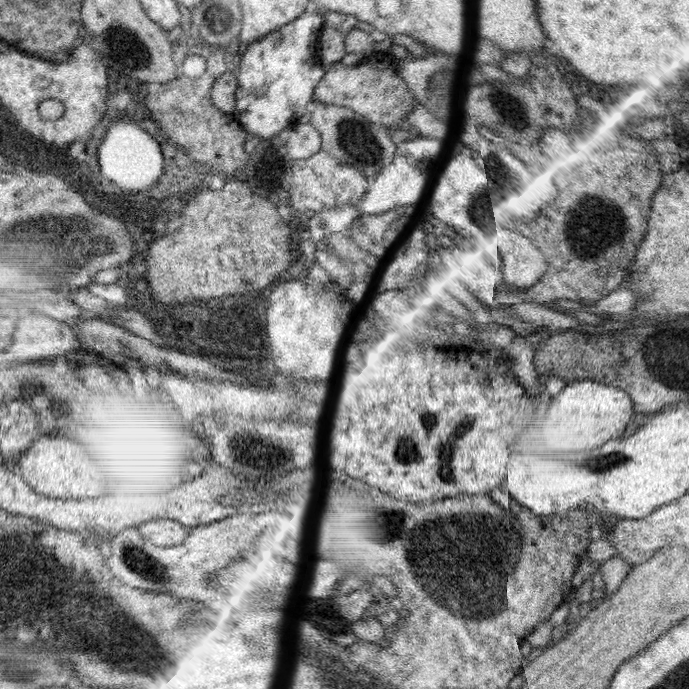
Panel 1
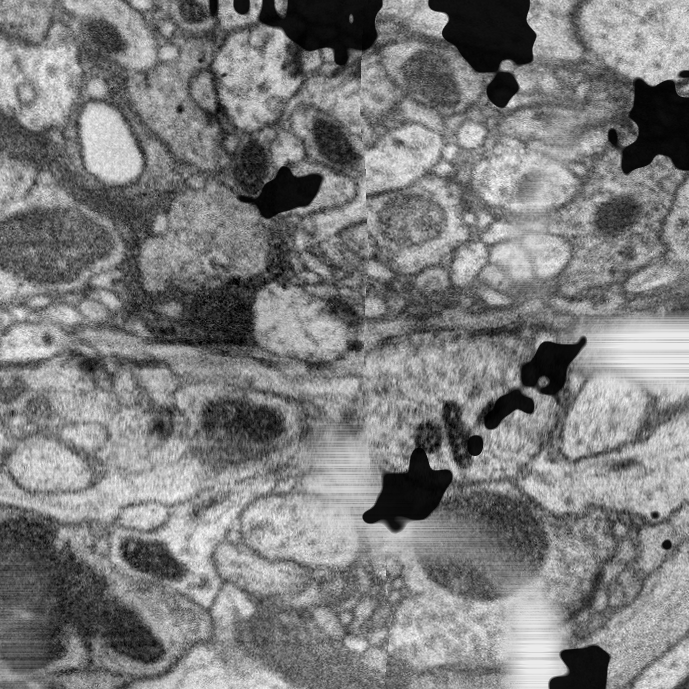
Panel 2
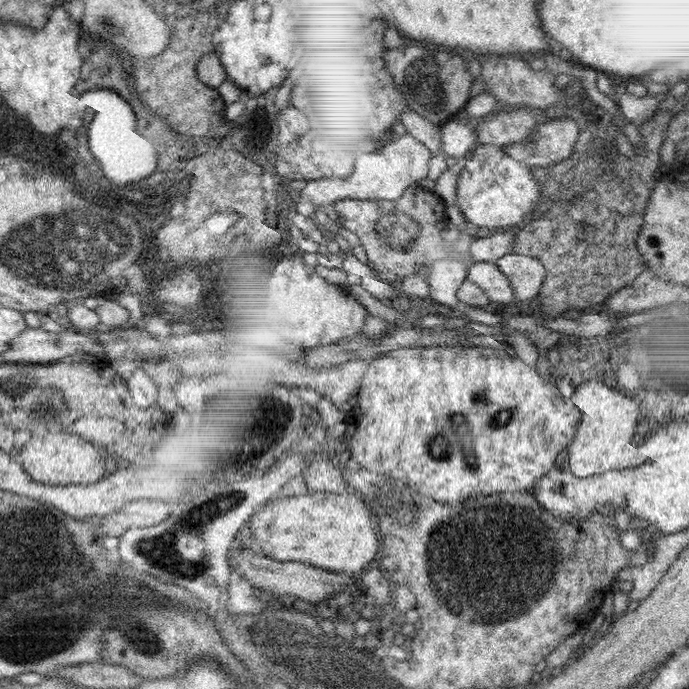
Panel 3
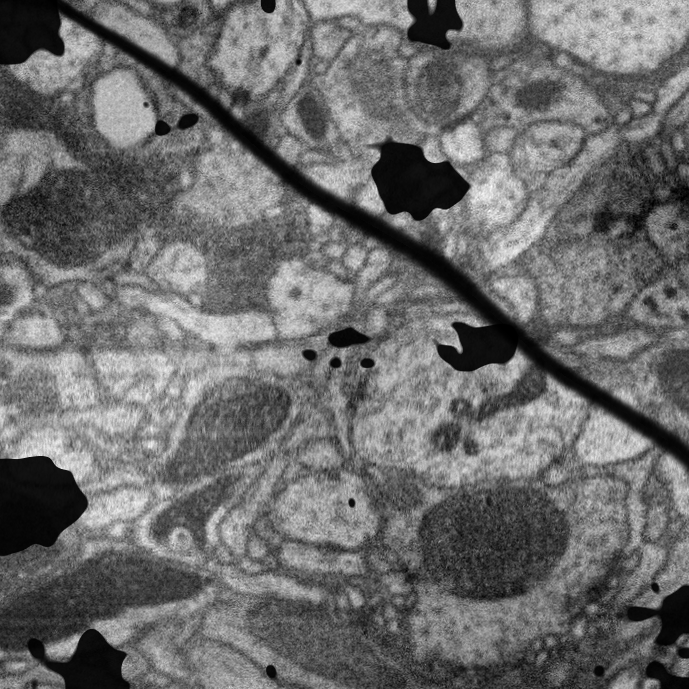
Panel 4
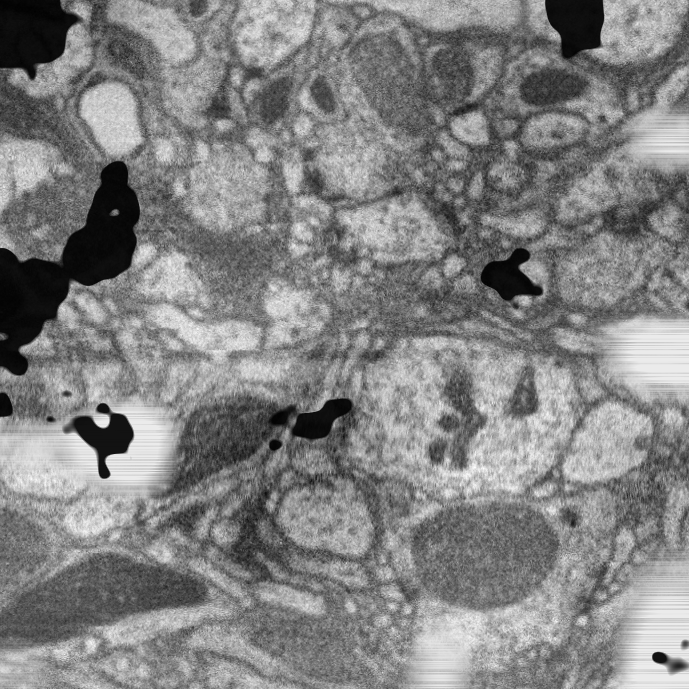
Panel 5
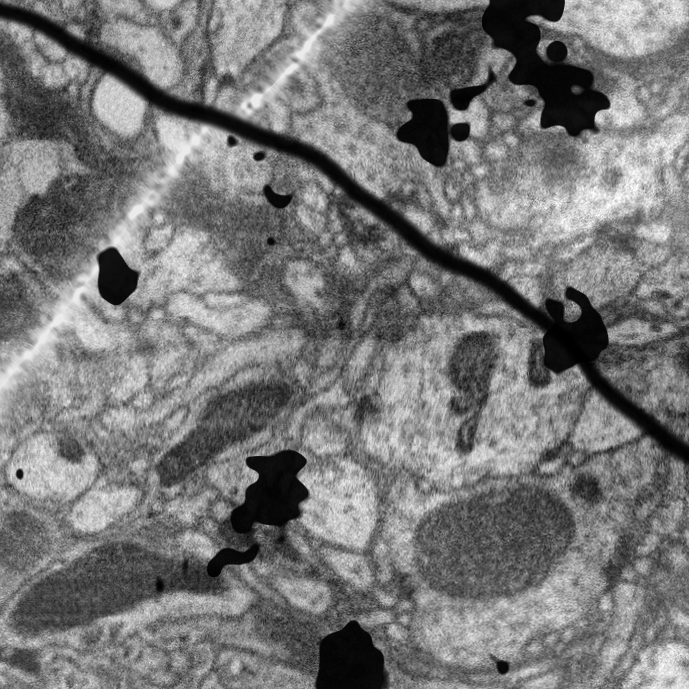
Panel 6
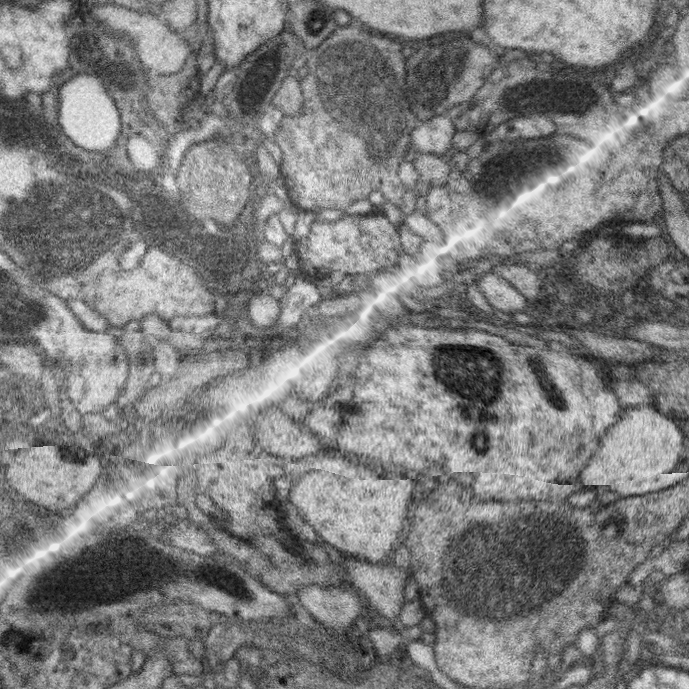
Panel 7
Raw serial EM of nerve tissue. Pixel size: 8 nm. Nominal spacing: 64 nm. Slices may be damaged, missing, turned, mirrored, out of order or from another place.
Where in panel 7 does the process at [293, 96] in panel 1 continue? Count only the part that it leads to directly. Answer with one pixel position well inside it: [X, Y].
[245, 5]

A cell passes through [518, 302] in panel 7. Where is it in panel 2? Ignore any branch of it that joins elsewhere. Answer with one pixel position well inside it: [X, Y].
[508, 254]

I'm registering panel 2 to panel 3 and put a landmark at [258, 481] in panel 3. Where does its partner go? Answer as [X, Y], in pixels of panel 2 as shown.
[255, 477]

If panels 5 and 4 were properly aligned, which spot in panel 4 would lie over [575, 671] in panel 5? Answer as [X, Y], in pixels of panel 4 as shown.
[584, 660]

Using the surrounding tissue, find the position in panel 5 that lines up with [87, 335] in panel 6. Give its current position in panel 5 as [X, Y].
[81, 337]

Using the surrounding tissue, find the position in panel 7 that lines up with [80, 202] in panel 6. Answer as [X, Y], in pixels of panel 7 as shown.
[54, 209]

